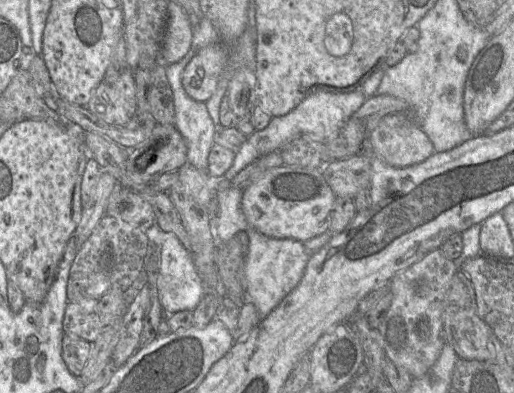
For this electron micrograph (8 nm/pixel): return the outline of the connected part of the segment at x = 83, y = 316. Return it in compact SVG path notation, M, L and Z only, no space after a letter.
M84 299L78 302L68 302L63 318L64 335L96 341L102 332L102 323L98 314L98 300Z

